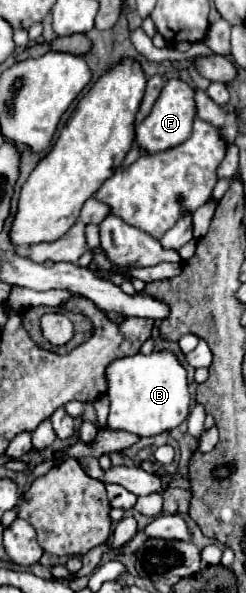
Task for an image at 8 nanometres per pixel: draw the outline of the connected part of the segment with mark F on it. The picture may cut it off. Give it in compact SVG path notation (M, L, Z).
M169 79L167 85L163 87L159 99L155 101L149 117L145 121L141 121L139 125L135 125L135 145L143 153L149 153L149 155L153 155L157 151L167 151L169 147L177 147L185 139L189 139L195 115L197 115L197 109L195 109L195 101L193 101L193 87L181 79Z

